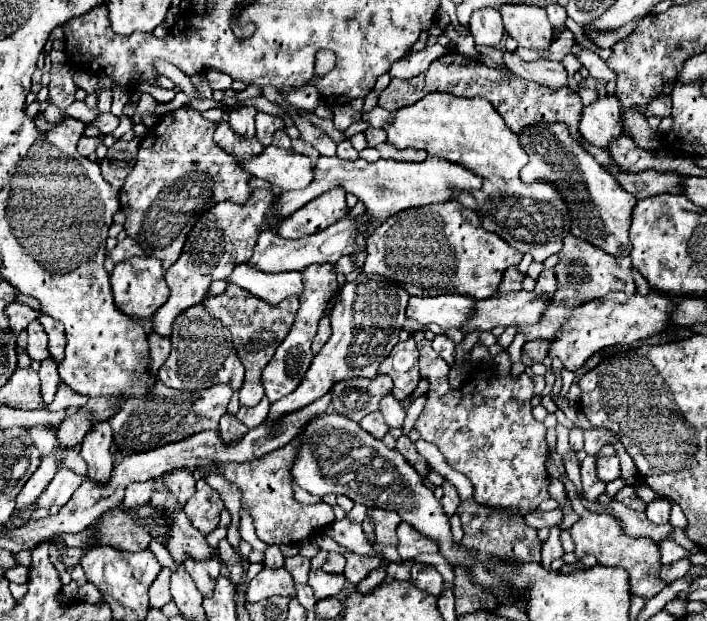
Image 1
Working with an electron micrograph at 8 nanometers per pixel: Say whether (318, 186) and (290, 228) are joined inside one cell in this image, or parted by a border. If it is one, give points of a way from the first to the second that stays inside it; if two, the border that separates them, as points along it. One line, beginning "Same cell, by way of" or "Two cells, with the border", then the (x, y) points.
Two cells, with the border (279, 222), (290, 216), (294, 211), (302, 208), (305, 204), (308, 204), (311, 200), (317, 199), (321, 194), (328, 192), (331, 188), (338, 187)

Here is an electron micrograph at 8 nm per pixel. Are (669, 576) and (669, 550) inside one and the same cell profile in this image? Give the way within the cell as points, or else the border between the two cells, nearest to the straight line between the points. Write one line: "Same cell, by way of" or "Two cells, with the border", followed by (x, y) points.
Two cells, with the border (662, 565), (671, 565), (673, 562), (676, 562), (681, 558), (688, 557)

